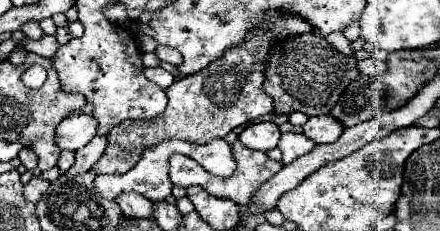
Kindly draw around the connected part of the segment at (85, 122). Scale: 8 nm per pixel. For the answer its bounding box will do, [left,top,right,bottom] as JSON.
[54,116,96,150]

